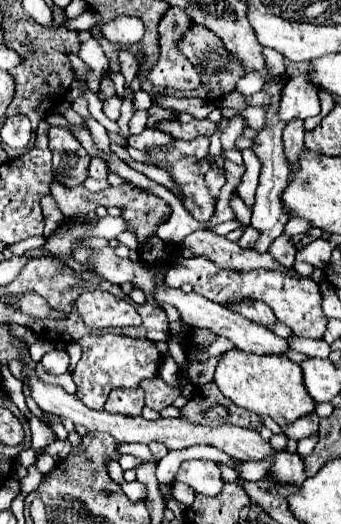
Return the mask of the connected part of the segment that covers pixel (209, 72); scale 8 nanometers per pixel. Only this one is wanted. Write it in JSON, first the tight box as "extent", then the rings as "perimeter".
{"extent":[176,23,244,101],"perimeter":[[[192,23],[190,29],[186,31],[184,39],[178,43],[180,53],[184,53],[184,57],[188,57],[188,61],[192,61],[192,65],[196,65],[196,69],[200,69],[200,87],[188,93],[180,93],[176,97],[198,97],[204,101],[218,101],[220,95],[226,95],[230,91],[234,91],[236,81],[244,75],[240,63],[224,49],[222,41],[204,25],[196,25]]]}

